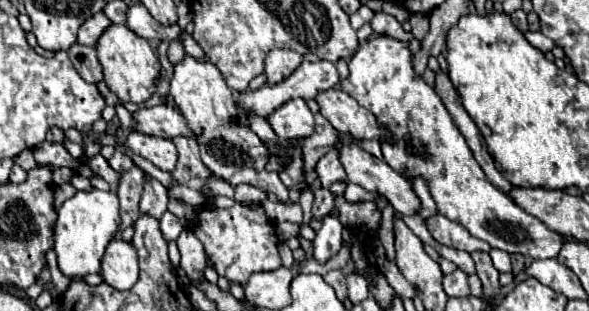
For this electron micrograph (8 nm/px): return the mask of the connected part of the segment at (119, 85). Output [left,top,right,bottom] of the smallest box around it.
[96,25,160,103]

